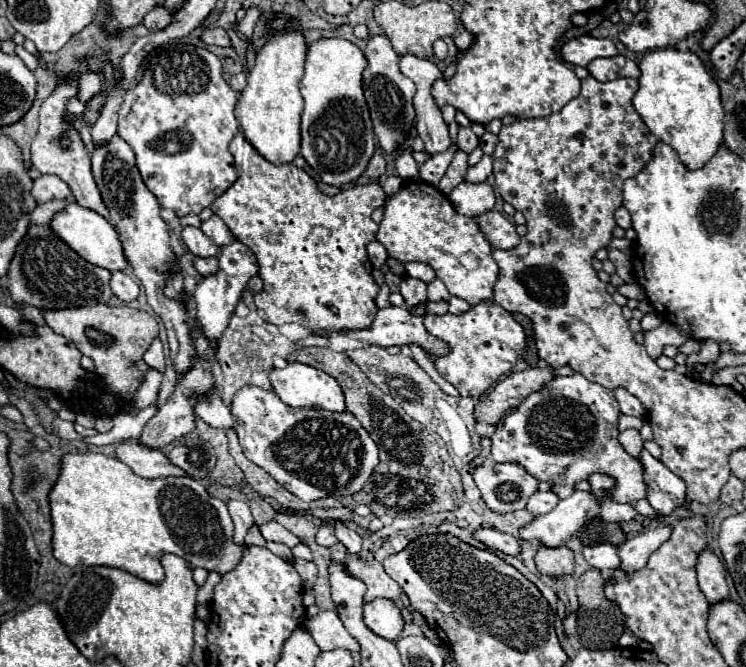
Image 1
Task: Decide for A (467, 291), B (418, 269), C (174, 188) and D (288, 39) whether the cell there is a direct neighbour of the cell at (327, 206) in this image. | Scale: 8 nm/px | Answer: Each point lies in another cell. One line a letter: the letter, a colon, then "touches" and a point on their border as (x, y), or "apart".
A: touches (376, 233)
B: apart
C: touches (235, 165)
D: touches (259, 152)

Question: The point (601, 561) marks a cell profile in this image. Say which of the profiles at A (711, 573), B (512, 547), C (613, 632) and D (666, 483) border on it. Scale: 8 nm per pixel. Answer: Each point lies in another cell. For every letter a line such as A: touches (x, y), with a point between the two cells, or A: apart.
A: apart
B: apart
C: touches (599, 569)
D: apart

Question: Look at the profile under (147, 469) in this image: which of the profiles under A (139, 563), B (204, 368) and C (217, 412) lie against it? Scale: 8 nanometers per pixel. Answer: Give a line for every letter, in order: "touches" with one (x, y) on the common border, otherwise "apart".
A: touches (146, 477)
B: touches (147, 446)
C: apart

